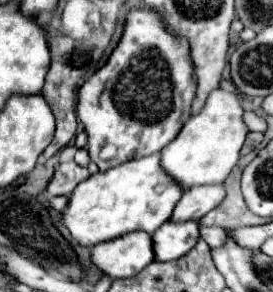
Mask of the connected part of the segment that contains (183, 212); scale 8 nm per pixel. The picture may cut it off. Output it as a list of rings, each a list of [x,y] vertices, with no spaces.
[[[223,184],[215,186],[195,186],[183,194],[179,200],[179,206],[175,206],[175,214],[171,214],[169,220],[173,222],[189,222],[199,220],[209,210],[213,210],[225,196]]]

